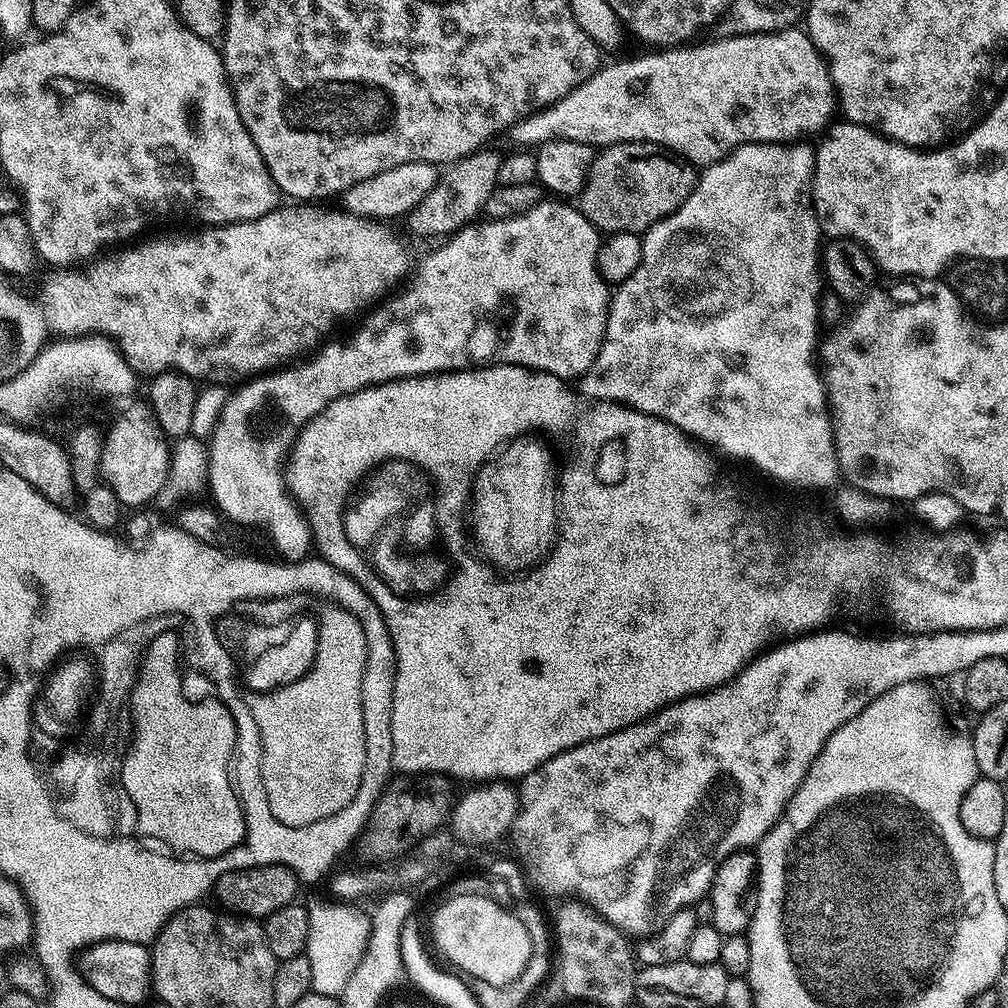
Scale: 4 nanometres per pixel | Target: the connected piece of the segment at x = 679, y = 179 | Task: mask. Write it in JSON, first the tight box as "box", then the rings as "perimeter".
{"box":[578,144,696,234],"perimeter":[[[611,144],[593,157],[588,183],[578,196],[578,207],[601,233],[642,234],[662,217],[675,212],[692,192],[696,178],[691,171],[687,161],[656,144]]]}

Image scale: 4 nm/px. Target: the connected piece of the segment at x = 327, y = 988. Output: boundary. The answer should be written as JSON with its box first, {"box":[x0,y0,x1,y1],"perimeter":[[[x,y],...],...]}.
{"box":[305,900,372,998],"perimeter":[[[336,900],[329,901],[309,903],[310,934],[305,955],[310,958],[312,991],[338,998],[344,992],[350,974],[362,960],[372,924],[371,917],[356,909],[356,906]]]}

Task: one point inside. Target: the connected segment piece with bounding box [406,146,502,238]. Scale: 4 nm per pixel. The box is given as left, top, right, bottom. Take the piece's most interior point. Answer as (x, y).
(463, 188)

